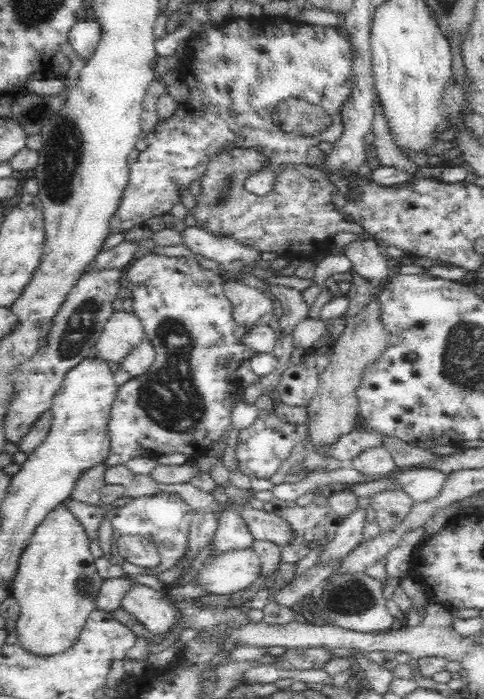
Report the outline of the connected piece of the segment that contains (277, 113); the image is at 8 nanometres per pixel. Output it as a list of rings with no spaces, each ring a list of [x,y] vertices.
[[[291,97],[275,107],[273,122],[286,135],[310,137],[327,130],[333,119],[320,106]]]

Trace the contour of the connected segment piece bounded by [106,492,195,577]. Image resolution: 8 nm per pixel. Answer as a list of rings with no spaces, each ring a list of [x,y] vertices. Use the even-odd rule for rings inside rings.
[[[160,492],[152,496],[141,496],[126,504],[126,506],[108,510],[106,517],[110,520],[113,528],[110,556],[116,559],[118,566],[122,567],[124,573],[132,577],[135,574],[156,576],[163,571],[169,570],[169,568],[179,566],[180,558],[184,558],[184,550],[188,550],[187,536],[194,513],[195,510],[184,502],[178,494],[168,492]],[[126,534],[137,534],[153,542],[156,545],[158,555],[160,555],[160,564],[151,569],[135,566],[127,562],[118,551],[118,540],[120,540],[120,536],[126,536]]]

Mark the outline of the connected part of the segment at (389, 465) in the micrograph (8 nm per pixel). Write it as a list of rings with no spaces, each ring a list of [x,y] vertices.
[[[385,446],[361,451],[352,461],[353,468],[364,476],[380,476],[397,471],[397,464]]]

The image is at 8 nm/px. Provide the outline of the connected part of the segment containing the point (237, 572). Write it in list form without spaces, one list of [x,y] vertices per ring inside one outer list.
[[[252,548],[226,551],[205,562],[198,582],[214,595],[233,594],[256,583],[262,566],[260,556]]]

